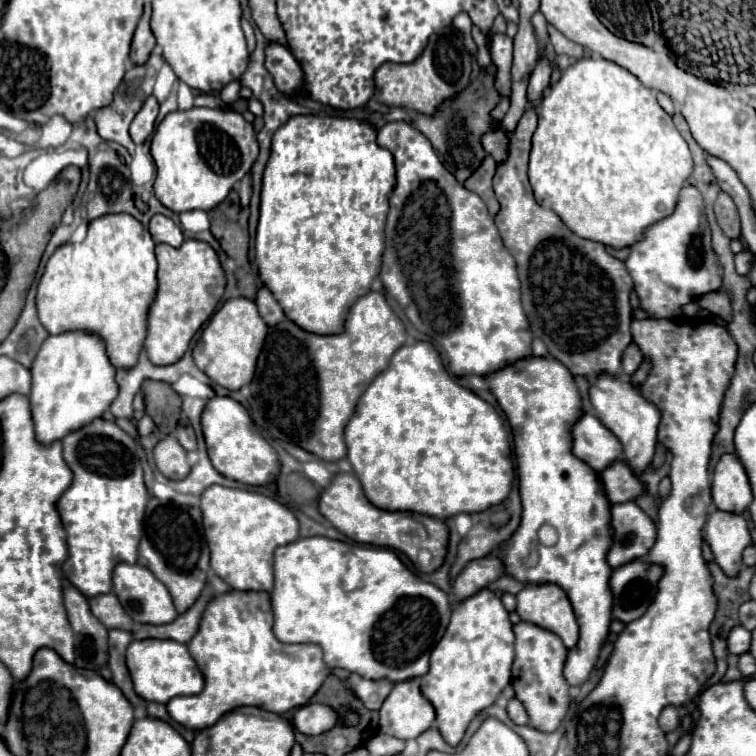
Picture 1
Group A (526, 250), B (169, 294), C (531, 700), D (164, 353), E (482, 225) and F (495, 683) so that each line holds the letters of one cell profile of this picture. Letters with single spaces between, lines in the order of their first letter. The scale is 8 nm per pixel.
A
B D
C
E
F

